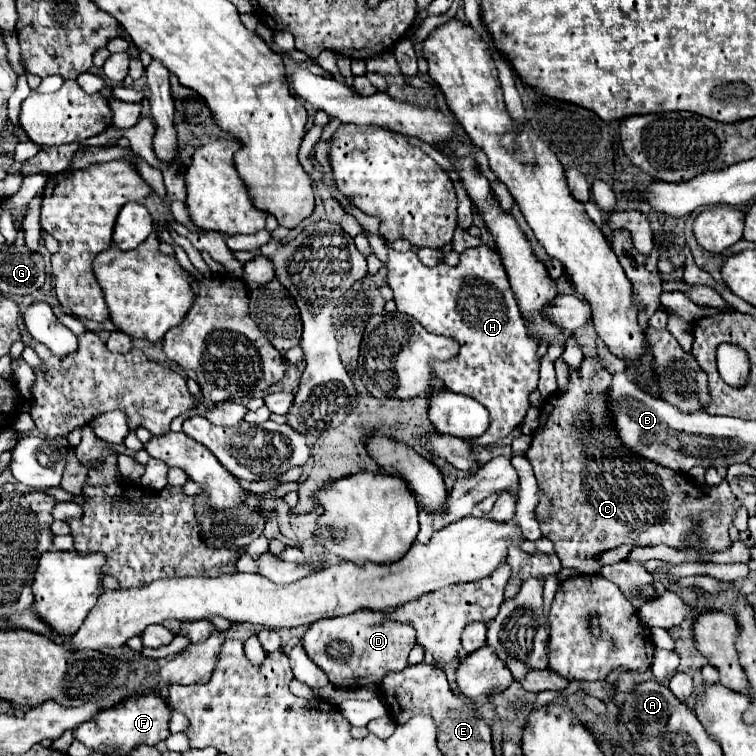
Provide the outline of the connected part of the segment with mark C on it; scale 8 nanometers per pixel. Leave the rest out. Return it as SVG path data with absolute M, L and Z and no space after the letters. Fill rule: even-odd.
M585 356L579 370L569 370L569 384L565 386L565 390L559 390L557 394L545 400L539 416L539 428L537 432L533 432L533 442L525 452L525 458L531 462L535 470L539 488L551 502L549 516L535 516L535 520L539 522L541 534L555 544L555 552L563 568L573 568L581 574L595 572L595 556L611 550L611 542L637 546L667 544L671 548L685 550L683 540L691 530L695 530L703 540L695 548L709 552L727 550L731 546L727 530L733 524L735 516L735 510L731 506L735 502L735 496L729 484L723 480L719 486L709 488L709 494L705 494L699 490L695 482L681 478L681 474L671 472L669 468L663 468L651 460L643 460L643 456L635 456L635 452L625 448L611 428L613 414L609 410L607 400L611 372L597 364L599 358ZM709 502L719 502L721 510L717 514L713 514L713 510L707 512Z

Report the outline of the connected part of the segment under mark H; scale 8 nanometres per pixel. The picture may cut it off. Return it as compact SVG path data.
M477 246L469 248L461 254L459 266L449 264L437 264L433 268L427 268L419 262L415 252L395 252L389 248L389 260L387 260L387 284L395 294L395 304L399 312L411 314L427 332L437 336L449 336L459 342L459 354L453 356L447 362L435 362L433 372L437 378L443 380L445 388L453 392L461 392L467 396L473 396L479 404L483 404L489 412L489 428L479 440L467 440L471 446L489 446L497 440L511 434L525 418L531 402L529 394L537 388L539 380L539 336L529 332L527 320L521 316L515 294L509 286L507 272L503 270L501 256L495 254L489 246Z

